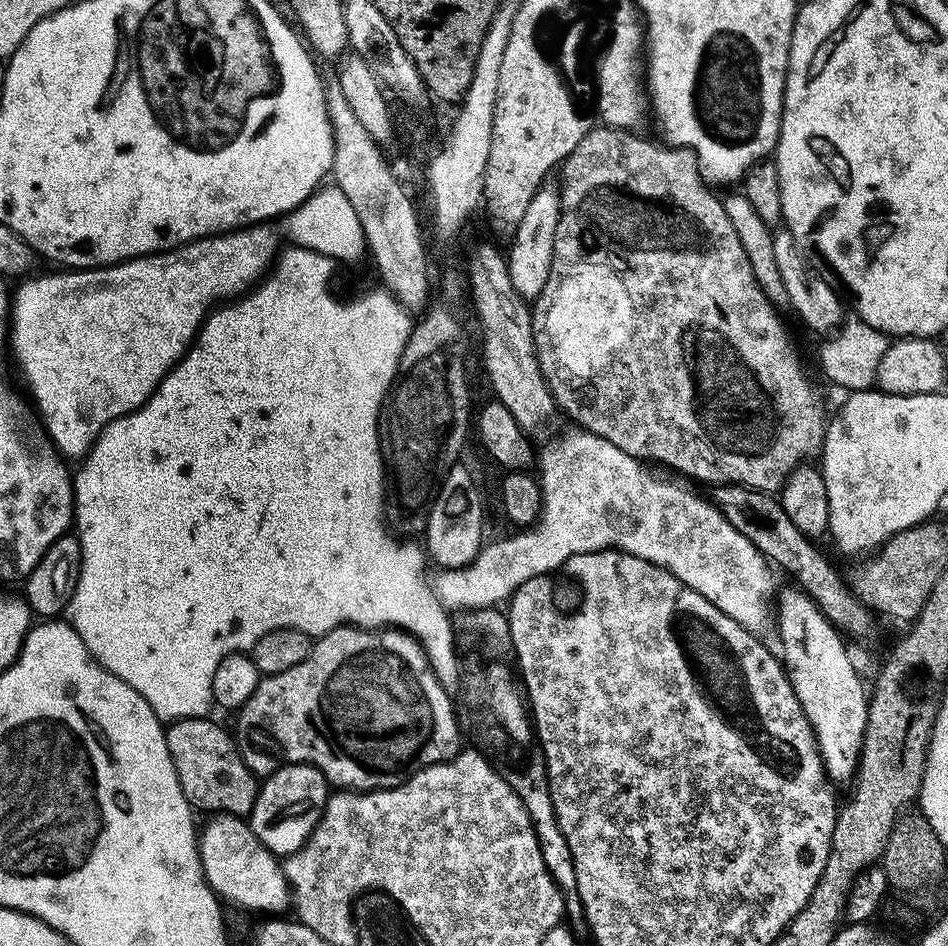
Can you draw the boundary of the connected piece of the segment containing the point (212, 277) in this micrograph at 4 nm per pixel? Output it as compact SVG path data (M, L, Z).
M249 226L233 231L231 234L206 236L203 240L193 240L191 244L185 244L170 252L153 255L151 258L125 260L119 266L93 266L73 271L71 273L73 276L40 276L33 284L24 284L17 292L15 289L14 360L15 363L17 360L18 363L24 364L26 371L32 372L31 403L38 406L41 413L48 412L48 416L46 415L48 434L55 439L56 448L61 454L69 461L79 461L82 454L87 453L90 446L96 443L98 430L103 429L107 421L116 420L122 414L135 412L137 407L152 395L152 390L160 385L161 380L176 367L177 359L192 347L194 334L200 331L202 318L209 315L213 305L227 301L233 294L247 293L250 286L257 283L256 276L263 277L264 268L273 267L274 253L277 251L276 232L268 227L272 226Z

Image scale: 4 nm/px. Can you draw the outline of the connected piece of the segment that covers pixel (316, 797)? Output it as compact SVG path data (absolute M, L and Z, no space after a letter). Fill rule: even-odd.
M287 762L279 765L259 785L257 798L253 803L251 815L247 817L249 826L254 830L254 834L277 858L289 856L292 852L297 852L308 840L308 835L315 830L320 818L324 814L324 806L328 803L330 795L330 785L328 779L316 769L312 764L289 764Z

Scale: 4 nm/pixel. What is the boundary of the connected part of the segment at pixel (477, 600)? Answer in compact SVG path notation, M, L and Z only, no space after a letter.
M581 428L571 429L561 440L554 441L548 448L544 449L541 456L539 453L538 464L540 460L540 472L538 471L538 479L542 489L542 507L535 523L530 527L515 531L514 533L516 534L512 538L502 538L490 544L485 543L480 548L478 555L466 567L443 569L439 573L441 576L437 578L436 584L434 580L434 592L441 605L449 611L454 610L454 612L467 611L473 608L495 607L509 601L517 588L522 586L526 580L530 580L534 576L551 575L555 573L554 570L559 567L562 568L574 556L607 549L617 549L621 550L621 552L632 554L634 557L642 558L644 561L649 561L651 564L658 565L659 568L666 569L688 588L694 589L696 593L702 594L712 605L718 606L728 617L734 618L747 632L757 633L757 629L762 627L766 620L764 610L766 608L766 594L770 590L770 572L768 570L770 566L753 543L742 533L736 531L734 526L727 522L726 518L717 510L715 504L707 497L702 498L680 484L656 478L650 471L644 468L646 466L637 457L629 455L624 450L620 450L614 444L608 442L606 438Z

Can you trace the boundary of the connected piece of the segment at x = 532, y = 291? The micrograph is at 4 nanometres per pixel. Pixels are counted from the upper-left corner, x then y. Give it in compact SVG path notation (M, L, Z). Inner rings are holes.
M548 186L541 187L540 191L534 194L526 214L522 214L522 222L518 222L516 235L511 237L512 249L506 252L510 282L513 283L513 290L525 302L535 302L546 286L554 254L555 230L561 211L561 197L557 193L555 196Z

